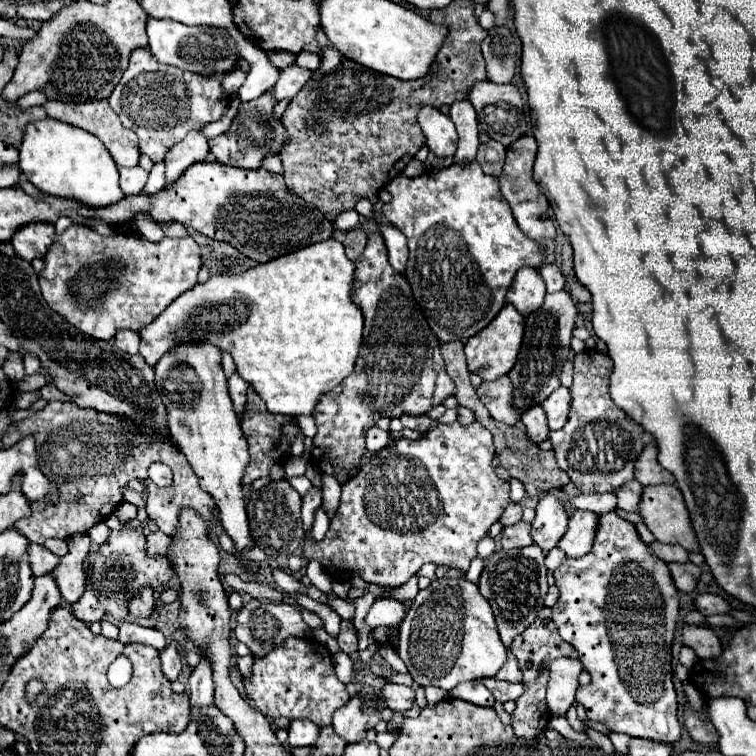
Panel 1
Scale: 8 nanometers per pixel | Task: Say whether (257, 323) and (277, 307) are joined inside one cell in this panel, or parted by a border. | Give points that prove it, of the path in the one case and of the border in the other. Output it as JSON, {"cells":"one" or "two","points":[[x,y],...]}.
{"cells":"one","points":[[256,318]]}

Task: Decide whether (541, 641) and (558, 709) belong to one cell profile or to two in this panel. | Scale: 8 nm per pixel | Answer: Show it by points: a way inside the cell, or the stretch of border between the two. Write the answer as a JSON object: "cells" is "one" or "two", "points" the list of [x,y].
{"cells":"two","points":[[552,716],[550,716],[550,711],[548,710],[548,705],[546,702],[546,692],[549,683],[550,664],[556,658],[572,657],[575,655]]}

